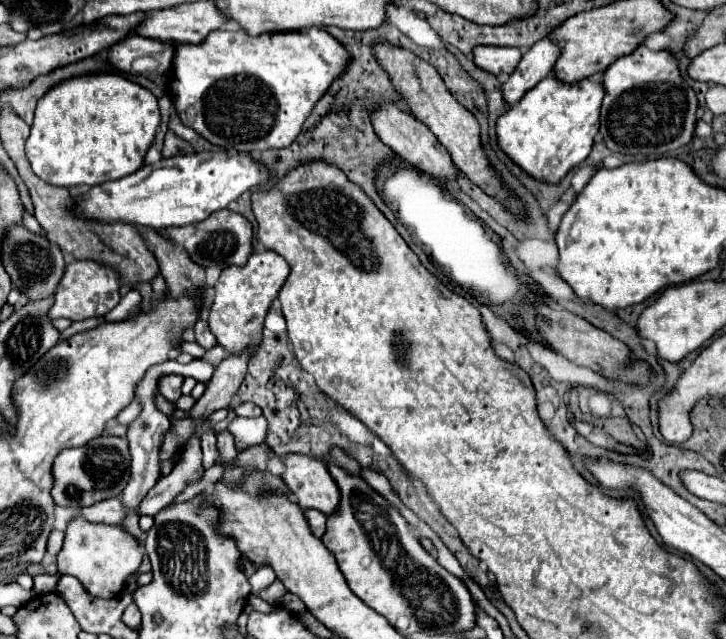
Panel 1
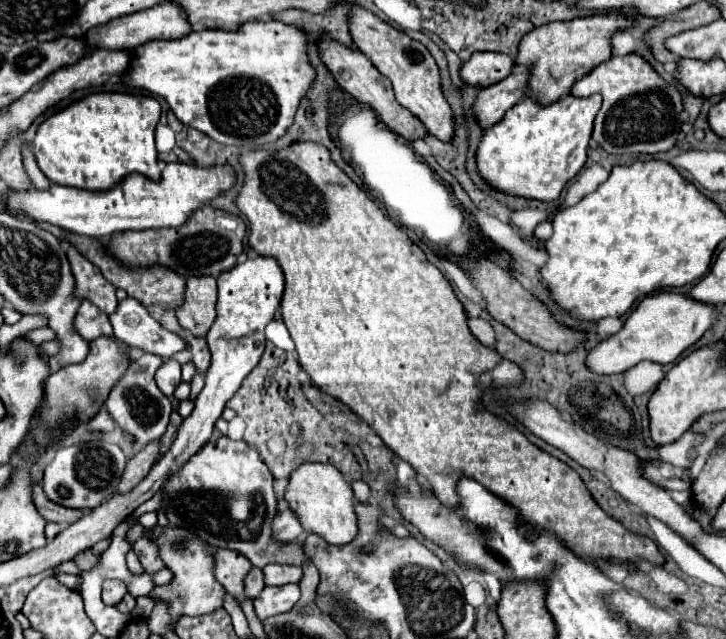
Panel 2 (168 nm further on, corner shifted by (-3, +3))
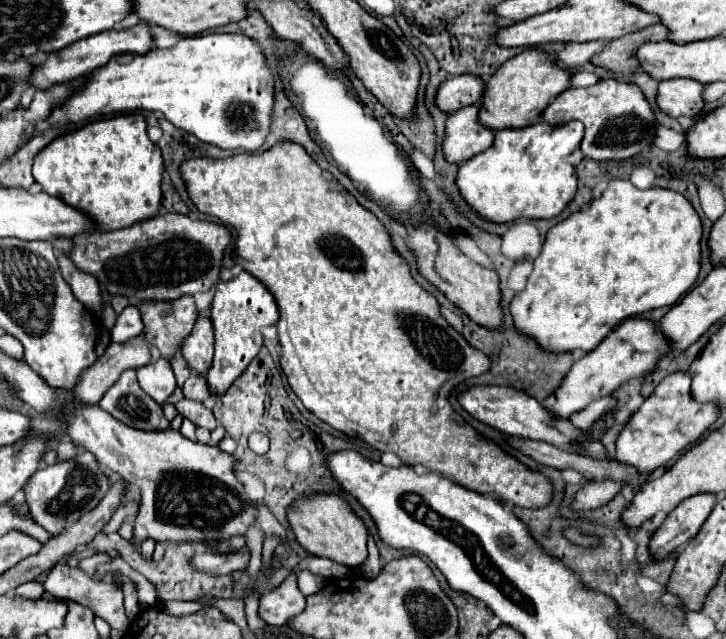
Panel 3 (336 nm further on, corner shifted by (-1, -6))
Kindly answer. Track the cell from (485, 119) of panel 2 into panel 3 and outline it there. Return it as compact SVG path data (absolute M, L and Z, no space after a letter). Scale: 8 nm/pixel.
M480 103L462 107L450 113L446 121L446 139L442 143L444 157L452 163L462 163L492 145L494 133L494 129L480 123Z

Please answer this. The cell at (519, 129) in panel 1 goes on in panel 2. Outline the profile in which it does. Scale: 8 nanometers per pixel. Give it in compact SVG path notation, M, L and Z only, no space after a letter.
M592 94L588 98L576 98L576 96L564 96L558 102L550 106L538 106L530 96L524 96L516 106L512 106L504 120L490 126L476 150L476 168L480 178L492 186L494 190L518 198L532 198L540 202L554 202L568 180L572 180L582 166L586 164L586 150L588 140L592 134L592 122L600 110L602 98L598 94Z

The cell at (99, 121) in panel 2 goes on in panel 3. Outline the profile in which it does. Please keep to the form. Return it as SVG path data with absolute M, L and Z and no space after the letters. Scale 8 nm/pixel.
M130 113L130 115L114 115L108 119L92 121L76 131L56 137L48 143L36 157L34 157L34 179L42 185L48 195L60 197L64 203L70 203L76 209L84 209L100 231L106 229L122 229L152 217L158 211L162 199L162 155L160 149L148 139L148 123L144 115Z

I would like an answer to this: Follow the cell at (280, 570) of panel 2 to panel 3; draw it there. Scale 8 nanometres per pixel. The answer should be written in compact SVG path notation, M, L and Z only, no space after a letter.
M304 569L304 571L296 571L296 583L298 583L298 589L308 597L308 595L320 591L324 587L326 579Z

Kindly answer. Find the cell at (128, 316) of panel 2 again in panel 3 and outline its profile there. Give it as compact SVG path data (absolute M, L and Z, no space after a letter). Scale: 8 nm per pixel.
M128 305L116 319L114 327L112 327L112 341L116 343L126 343L134 337L138 337L142 333L142 319L140 319L140 313L138 313L138 307L134 305Z

